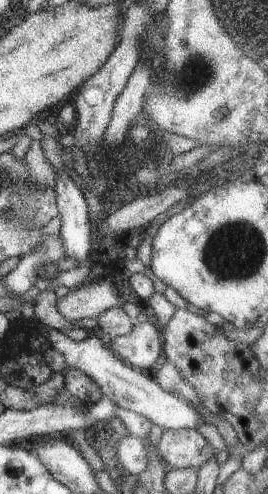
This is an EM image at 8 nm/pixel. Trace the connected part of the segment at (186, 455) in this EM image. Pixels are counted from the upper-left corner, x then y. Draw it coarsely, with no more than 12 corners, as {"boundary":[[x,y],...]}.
{"boundary":[[164,429],[161,460],[196,469],[213,447],[196,430]]}

